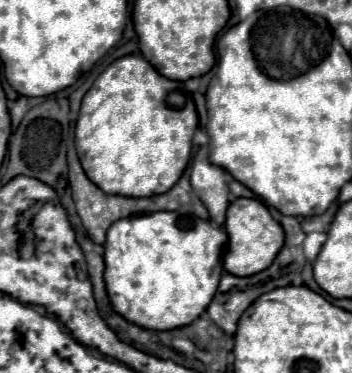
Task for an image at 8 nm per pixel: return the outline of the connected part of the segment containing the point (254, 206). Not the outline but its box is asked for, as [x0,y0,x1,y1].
[223,198,285,276]

